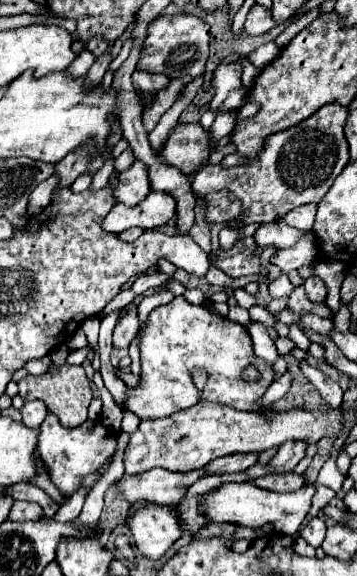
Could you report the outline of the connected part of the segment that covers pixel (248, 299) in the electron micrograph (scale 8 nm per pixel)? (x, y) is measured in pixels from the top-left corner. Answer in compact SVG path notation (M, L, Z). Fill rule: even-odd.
M235 289L235 299L243 309L249 309L249 307L257 305L257 299L253 295L249 295L245 289Z

